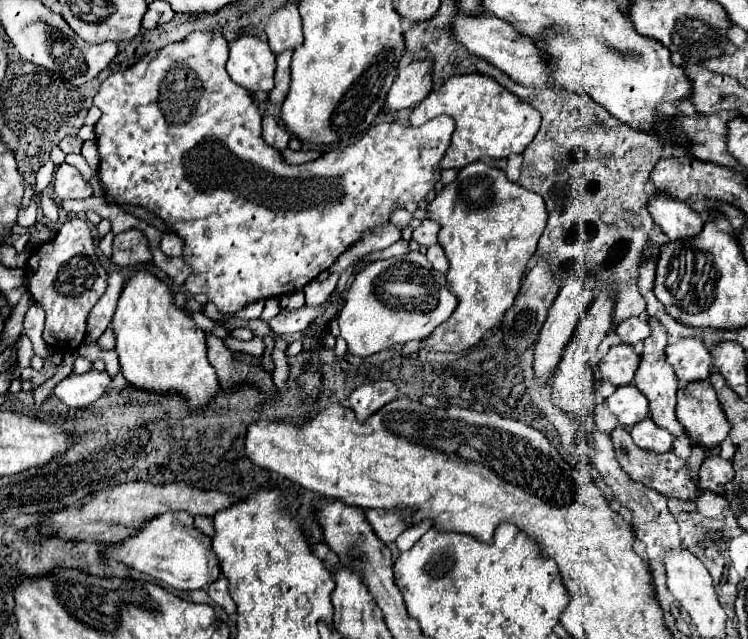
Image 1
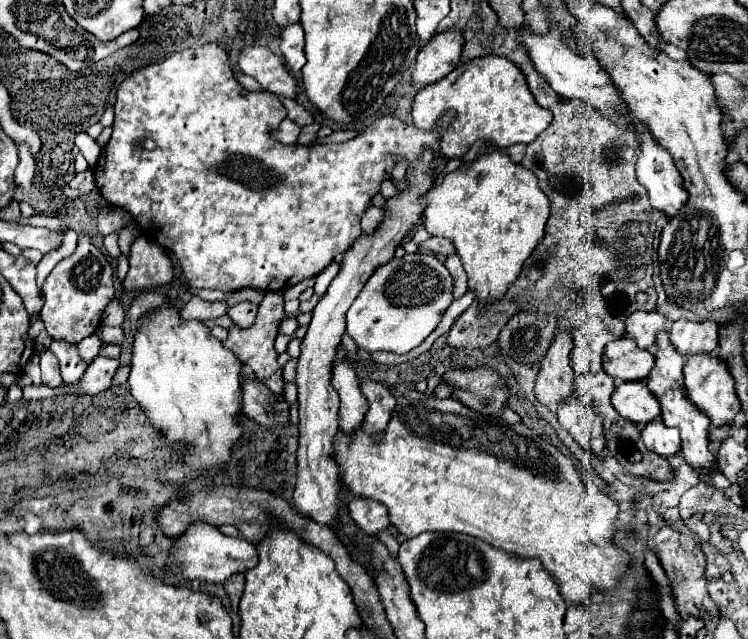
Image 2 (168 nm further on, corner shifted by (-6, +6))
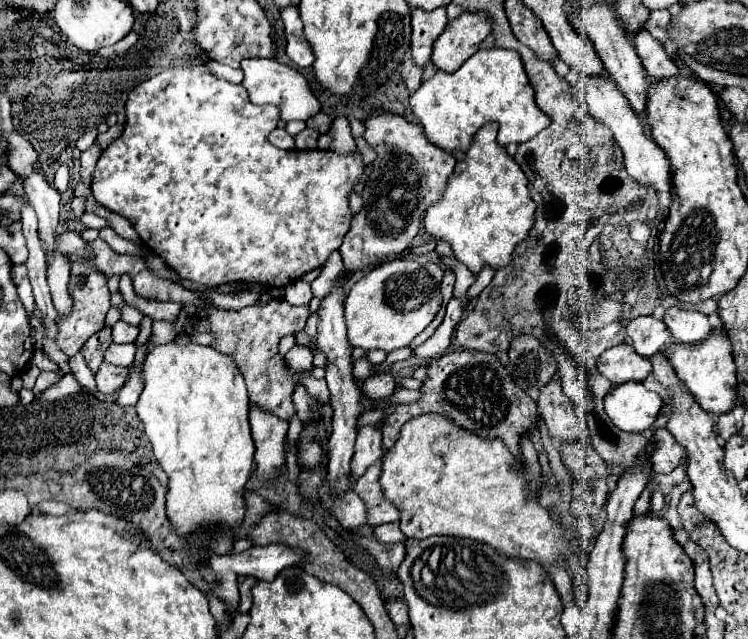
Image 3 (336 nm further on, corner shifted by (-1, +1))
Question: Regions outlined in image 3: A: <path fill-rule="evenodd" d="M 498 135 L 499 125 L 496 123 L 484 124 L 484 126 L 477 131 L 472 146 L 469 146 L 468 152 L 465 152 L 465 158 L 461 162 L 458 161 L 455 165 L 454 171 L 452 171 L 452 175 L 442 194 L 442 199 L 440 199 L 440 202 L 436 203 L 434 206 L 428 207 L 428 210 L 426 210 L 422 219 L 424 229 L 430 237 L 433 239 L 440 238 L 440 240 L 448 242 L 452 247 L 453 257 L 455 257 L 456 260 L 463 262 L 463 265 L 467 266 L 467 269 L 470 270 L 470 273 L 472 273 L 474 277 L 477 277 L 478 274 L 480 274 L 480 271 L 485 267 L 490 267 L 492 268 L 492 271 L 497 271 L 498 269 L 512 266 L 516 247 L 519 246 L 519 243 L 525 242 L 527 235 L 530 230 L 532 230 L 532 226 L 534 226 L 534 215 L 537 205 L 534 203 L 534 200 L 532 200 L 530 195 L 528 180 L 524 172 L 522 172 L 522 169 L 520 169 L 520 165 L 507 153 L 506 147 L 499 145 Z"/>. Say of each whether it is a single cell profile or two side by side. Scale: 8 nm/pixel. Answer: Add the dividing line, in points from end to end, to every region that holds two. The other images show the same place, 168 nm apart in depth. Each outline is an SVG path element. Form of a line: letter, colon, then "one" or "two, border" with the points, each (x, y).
A: one

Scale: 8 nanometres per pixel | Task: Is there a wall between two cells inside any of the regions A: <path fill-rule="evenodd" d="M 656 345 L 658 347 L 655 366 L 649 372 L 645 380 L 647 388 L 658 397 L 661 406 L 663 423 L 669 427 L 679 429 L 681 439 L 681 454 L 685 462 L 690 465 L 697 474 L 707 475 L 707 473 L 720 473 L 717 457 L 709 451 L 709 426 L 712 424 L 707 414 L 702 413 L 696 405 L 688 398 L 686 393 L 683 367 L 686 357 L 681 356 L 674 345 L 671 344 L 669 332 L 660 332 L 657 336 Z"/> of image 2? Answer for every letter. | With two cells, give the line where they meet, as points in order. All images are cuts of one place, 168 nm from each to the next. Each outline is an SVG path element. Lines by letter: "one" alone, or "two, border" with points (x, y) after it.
A: one

